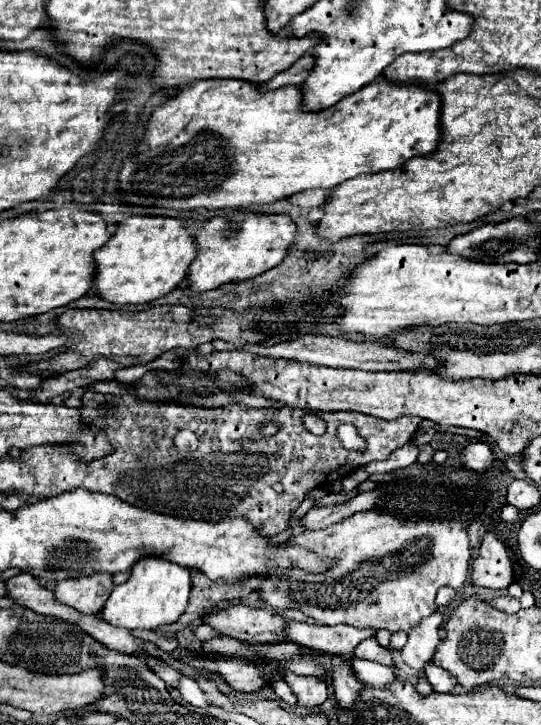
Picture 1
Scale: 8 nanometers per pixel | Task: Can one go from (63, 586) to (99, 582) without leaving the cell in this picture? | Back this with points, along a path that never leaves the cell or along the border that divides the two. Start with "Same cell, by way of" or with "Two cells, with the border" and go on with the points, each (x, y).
Same cell, by way of (81, 587)

